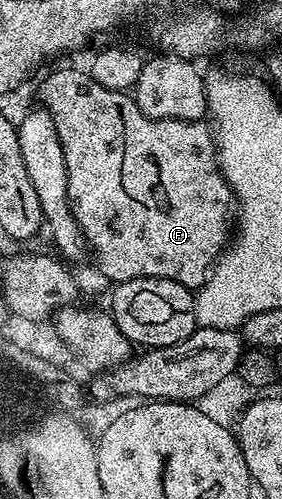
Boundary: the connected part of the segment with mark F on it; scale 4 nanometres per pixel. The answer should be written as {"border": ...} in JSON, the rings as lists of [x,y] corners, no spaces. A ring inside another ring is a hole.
{"border":[[[84,69],[57,70],[54,74],[47,75],[41,86],[41,98],[45,101],[42,102],[44,109],[48,110],[55,120],[55,128],[63,144],[63,156],[69,177],[69,207],[83,232],[91,258],[93,254],[98,268],[101,269],[98,270],[100,277],[109,279],[113,284],[136,278],[166,278],[190,288],[202,286],[211,267],[226,249],[227,235],[235,218],[233,189],[217,167],[217,148],[212,129],[204,121],[183,122],[179,118],[149,118],[137,107],[136,98],[120,90],[103,88],[103,84],[95,84],[93,77]]]}

